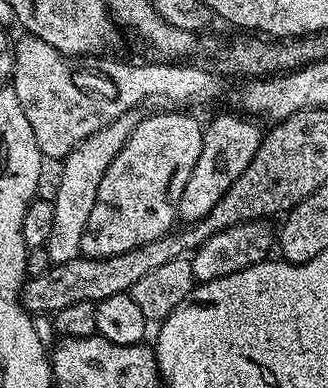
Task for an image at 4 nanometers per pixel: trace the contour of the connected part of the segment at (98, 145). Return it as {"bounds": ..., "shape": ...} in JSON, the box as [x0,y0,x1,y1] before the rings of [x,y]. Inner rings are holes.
{"bounds":[44,112,139,265],"shape":[[[137,112],[121,113],[108,127],[101,129],[96,135],[90,135],[68,156],[61,158],[62,174],[58,177],[58,190],[52,194],[56,219],[52,219],[52,235],[44,247],[53,264],[63,265],[79,257],[80,239],[84,235],[88,215],[92,215],[92,203],[96,203],[96,195],[100,191],[100,179],[104,179],[104,171],[112,167],[112,159],[116,159],[124,143],[128,143],[139,120]]]}

